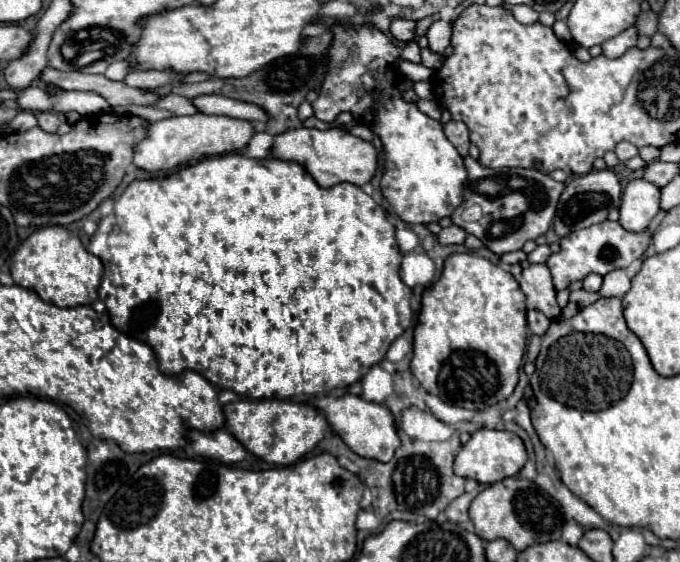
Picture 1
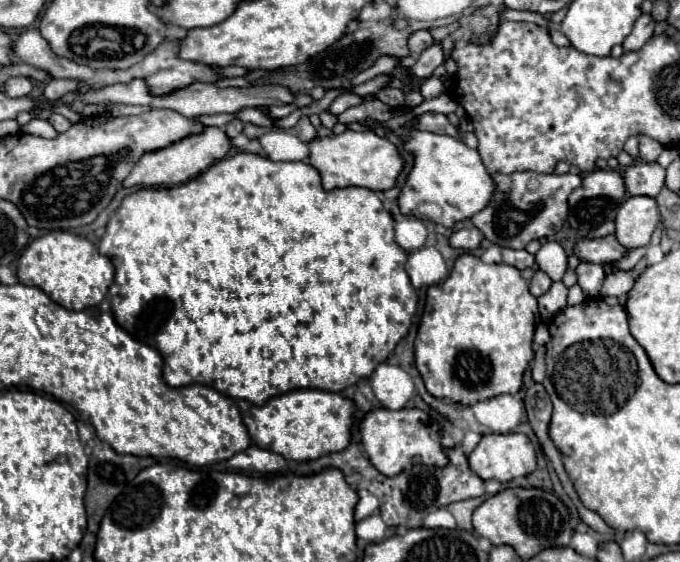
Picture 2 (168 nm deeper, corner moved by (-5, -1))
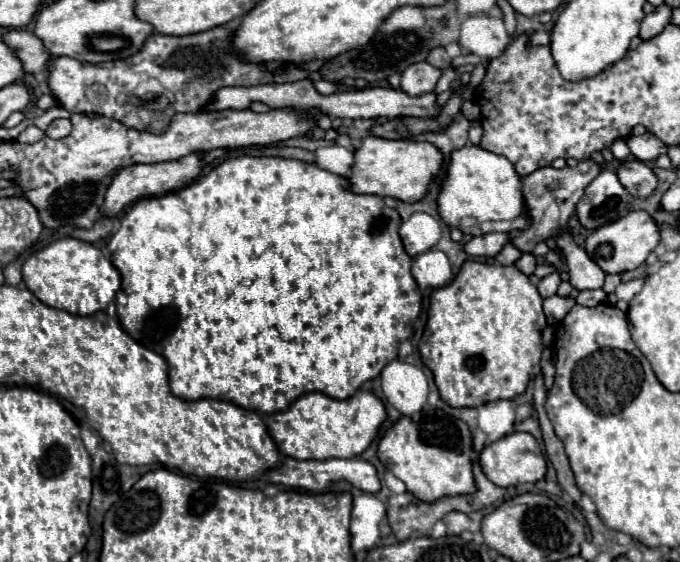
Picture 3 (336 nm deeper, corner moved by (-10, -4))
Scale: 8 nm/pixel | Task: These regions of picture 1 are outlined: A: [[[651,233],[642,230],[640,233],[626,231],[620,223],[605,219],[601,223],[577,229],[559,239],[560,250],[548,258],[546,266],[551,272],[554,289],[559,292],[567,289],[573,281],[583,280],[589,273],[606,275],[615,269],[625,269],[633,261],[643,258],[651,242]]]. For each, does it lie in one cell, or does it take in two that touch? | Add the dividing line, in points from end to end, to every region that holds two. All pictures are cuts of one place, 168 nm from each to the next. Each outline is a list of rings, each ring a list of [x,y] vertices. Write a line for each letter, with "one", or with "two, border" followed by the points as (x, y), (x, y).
A: one

